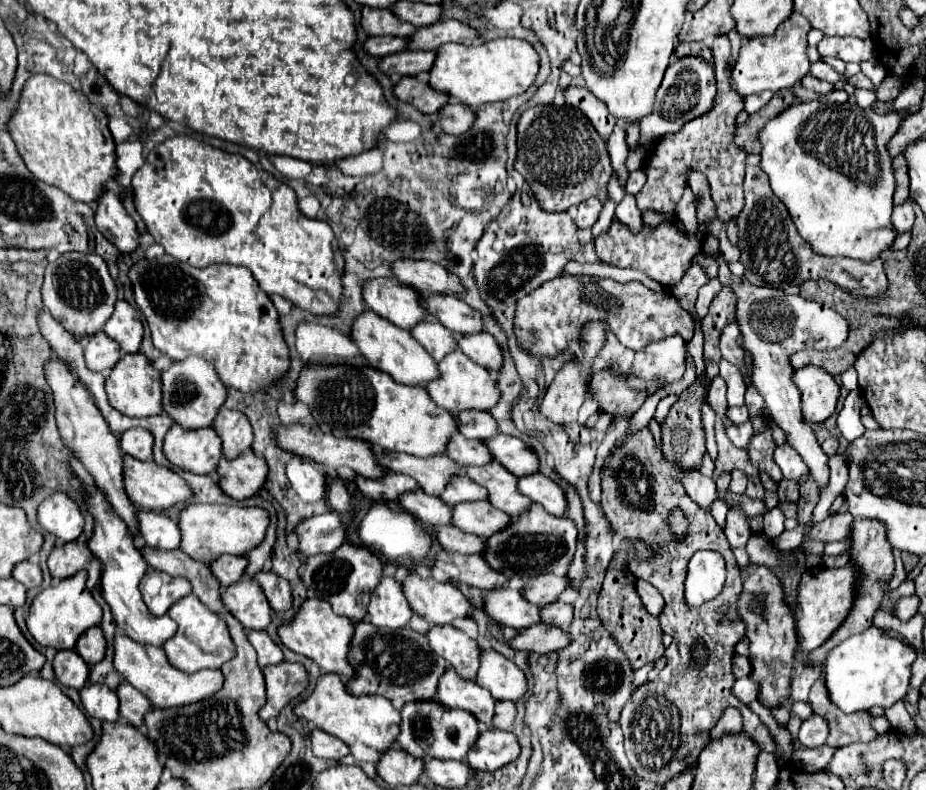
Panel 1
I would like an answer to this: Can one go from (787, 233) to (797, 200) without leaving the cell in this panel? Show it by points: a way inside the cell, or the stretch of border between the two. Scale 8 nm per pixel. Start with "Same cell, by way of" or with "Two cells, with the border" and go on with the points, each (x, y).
Two cells, with the border (768, 174), (772, 191), (788, 209), (788, 213), (796, 224), (796, 229), (800, 232), (802, 239), (807, 241), (816, 253), (821, 254)

